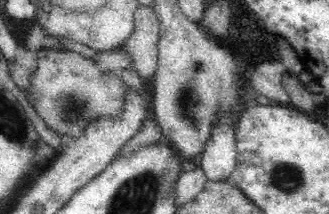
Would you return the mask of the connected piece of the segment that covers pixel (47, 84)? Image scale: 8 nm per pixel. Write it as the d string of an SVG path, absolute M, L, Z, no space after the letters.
M45 51L36 52L37 68L31 73L26 98L35 108L39 118L65 141L82 132L90 118L105 113L116 117L121 102L121 76L111 71L103 71L95 58L85 57L77 52Z

